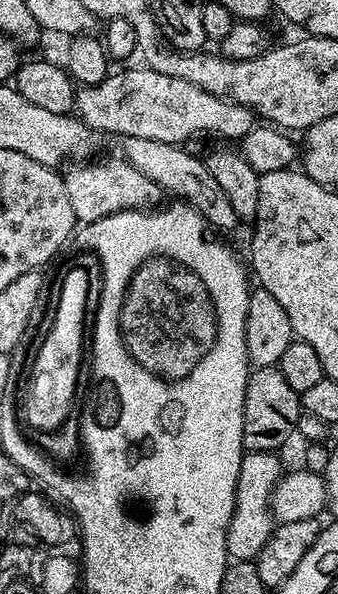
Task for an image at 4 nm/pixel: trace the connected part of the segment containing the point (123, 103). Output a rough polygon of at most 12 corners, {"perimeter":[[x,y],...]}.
{"perimeter":[[145,66],[76,92],[99,134],[234,142],[249,108]]}

